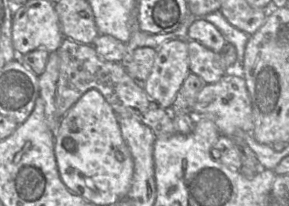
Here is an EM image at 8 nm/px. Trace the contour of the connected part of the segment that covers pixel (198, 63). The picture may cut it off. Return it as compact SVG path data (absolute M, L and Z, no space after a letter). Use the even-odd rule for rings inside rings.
M188 40L188 51L190 71L205 83L217 83L227 73L221 52L214 52L195 40Z

